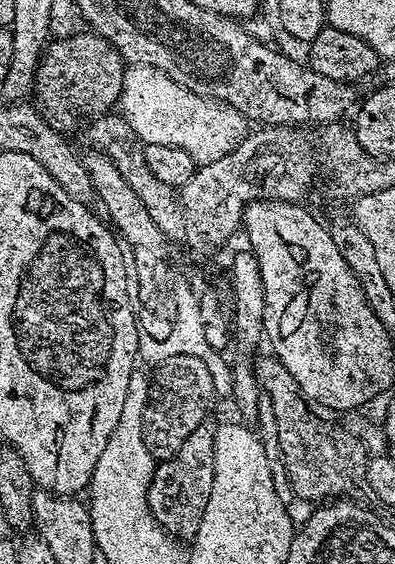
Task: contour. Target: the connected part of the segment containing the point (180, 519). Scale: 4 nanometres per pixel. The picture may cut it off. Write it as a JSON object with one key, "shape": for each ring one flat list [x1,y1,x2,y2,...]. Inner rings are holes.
{"shape":[[201,423,192,433,188,433,184,445,172,459,161,460,155,466,154,476,146,496,154,519,171,535,187,541,199,534,204,521,204,509,208,509,208,497,212,497,214,480,214,458,216,457,215,424]]}

